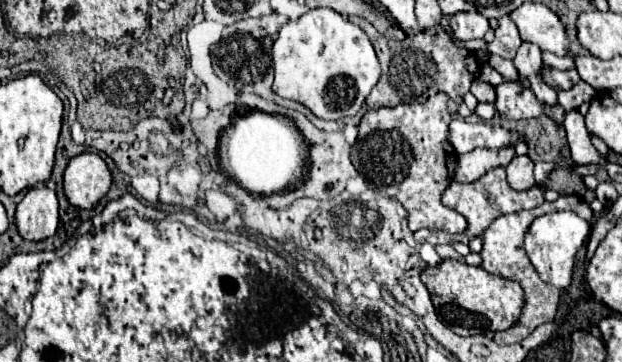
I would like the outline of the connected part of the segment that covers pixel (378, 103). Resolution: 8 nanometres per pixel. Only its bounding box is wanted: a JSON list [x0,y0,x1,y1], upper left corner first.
[349,16,479,110]

